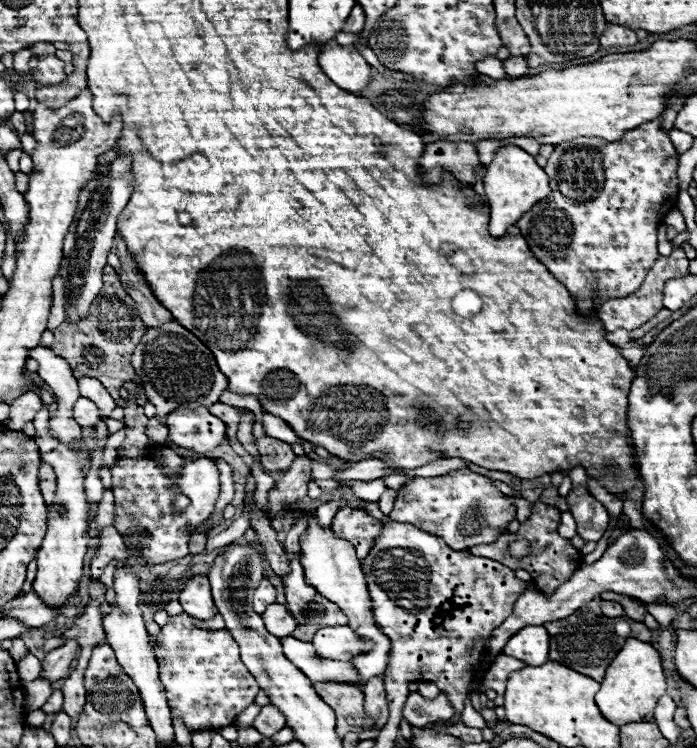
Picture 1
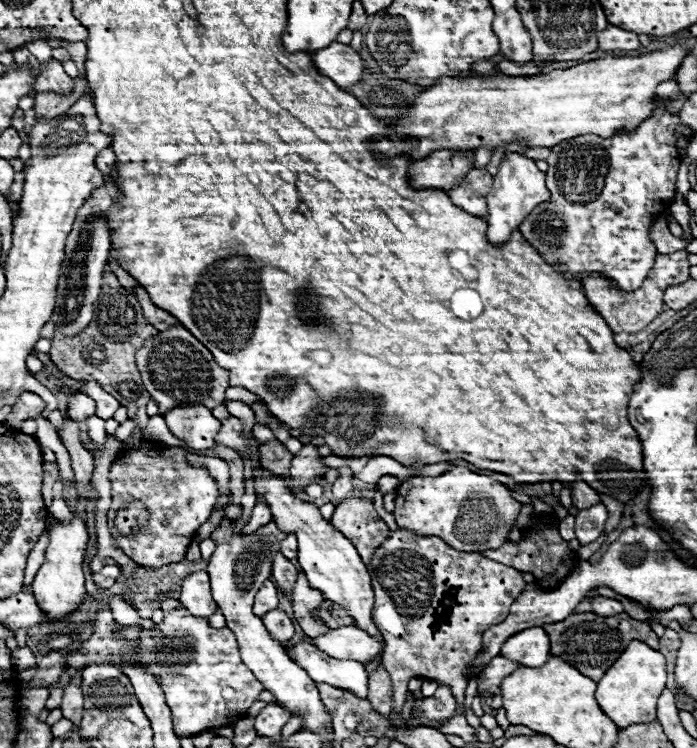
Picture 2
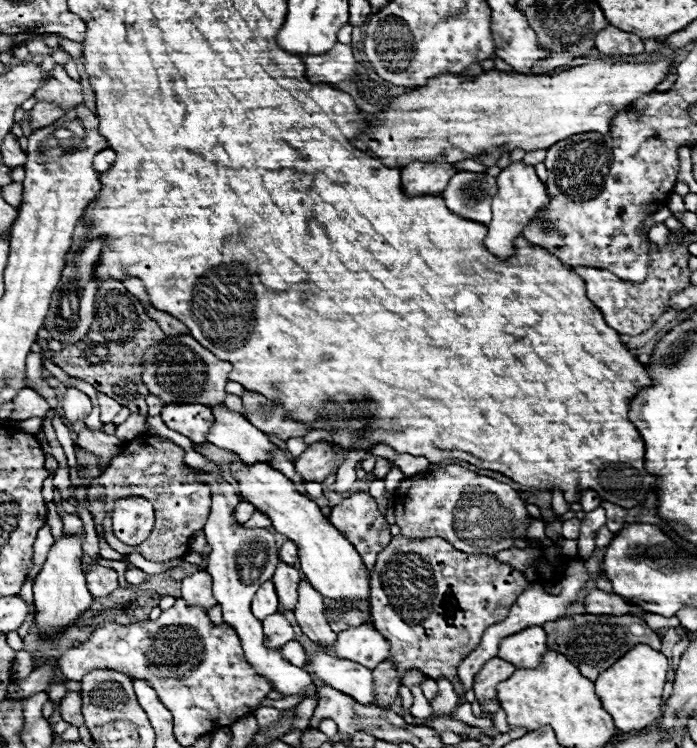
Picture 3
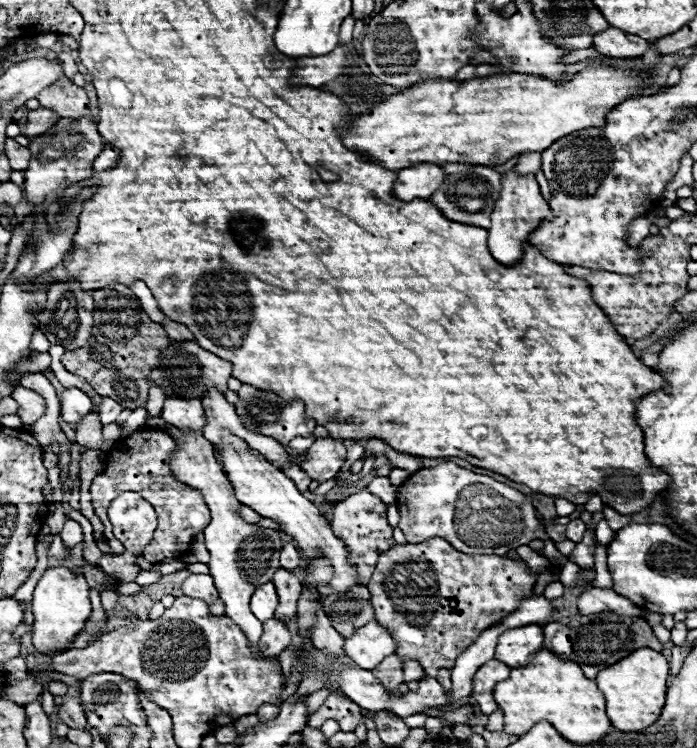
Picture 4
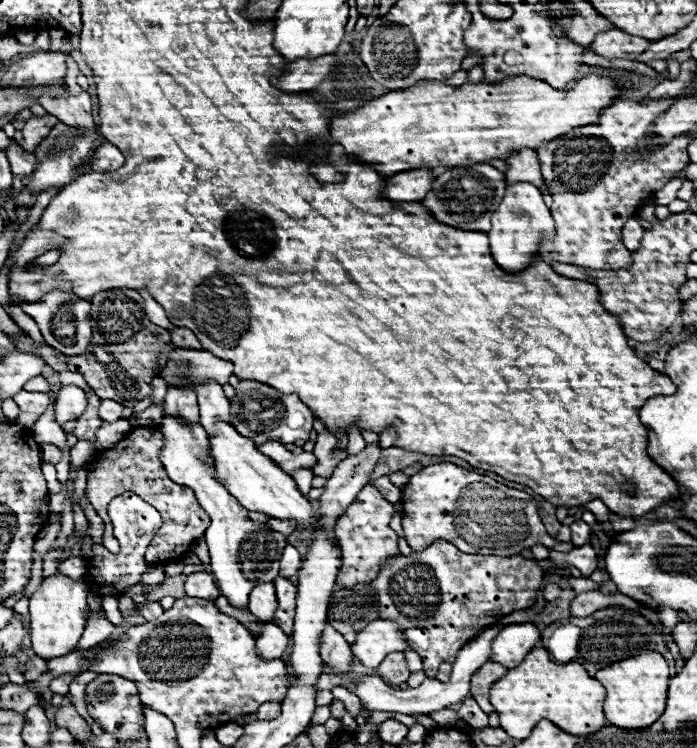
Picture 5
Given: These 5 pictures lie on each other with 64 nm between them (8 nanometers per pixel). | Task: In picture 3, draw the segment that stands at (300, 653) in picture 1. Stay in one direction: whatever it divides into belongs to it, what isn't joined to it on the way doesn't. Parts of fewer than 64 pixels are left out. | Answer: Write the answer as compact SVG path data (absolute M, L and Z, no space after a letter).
M316 652L312 654L310 670L316 674L318 680L356 698L356 702L376 704L372 674L358 662L348 662L342 658L332 658L326 652Z

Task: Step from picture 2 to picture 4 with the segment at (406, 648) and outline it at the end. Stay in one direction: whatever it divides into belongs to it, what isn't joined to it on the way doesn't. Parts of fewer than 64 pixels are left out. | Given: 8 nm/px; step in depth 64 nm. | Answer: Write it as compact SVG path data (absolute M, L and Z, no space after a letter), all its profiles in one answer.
M430 538L422 544L394 546L386 550L376 564L374 576L368 582L372 594L372 606L376 610L376 622L386 626L398 642L396 654L400 658L416 658L426 676L436 676L440 668L452 670L456 658L466 650L488 626L500 622L520 606L522 598L528 598L536 586L538 574L534 574L526 562L502 558L502 556L472 556L462 554L450 546L444 538Z

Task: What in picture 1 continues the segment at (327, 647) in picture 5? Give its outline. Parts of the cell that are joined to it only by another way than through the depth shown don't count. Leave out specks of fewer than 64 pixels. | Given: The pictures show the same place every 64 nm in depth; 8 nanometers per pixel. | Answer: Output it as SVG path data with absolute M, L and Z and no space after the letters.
M296 554L290 562L292 572L288 576L282 578L284 588L286 588L286 598L288 598L288 606L290 612L296 620L300 620L300 614L304 614L304 610L308 610L308 604L314 602L316 596L316 588L308 586L304 582L304 570L300 566L300 554Z

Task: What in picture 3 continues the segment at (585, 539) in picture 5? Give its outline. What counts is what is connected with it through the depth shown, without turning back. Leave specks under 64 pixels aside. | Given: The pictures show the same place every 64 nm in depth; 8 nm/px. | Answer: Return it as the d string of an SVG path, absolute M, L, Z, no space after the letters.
M578 518L566 520L562 526L564 526L564 532L562 532L564 538L568 538L568 540L576 540L576 538L580 536L580 534L578 534L578 532L580 532L580 520L578 520Z

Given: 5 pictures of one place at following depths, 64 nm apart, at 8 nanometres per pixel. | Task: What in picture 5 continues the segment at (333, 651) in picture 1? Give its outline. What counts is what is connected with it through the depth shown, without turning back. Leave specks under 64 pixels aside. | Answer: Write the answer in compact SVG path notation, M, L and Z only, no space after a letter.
M372 620L352 644L352 654L368 668L376 668L390 652L402 652L408 642L392 620Z

